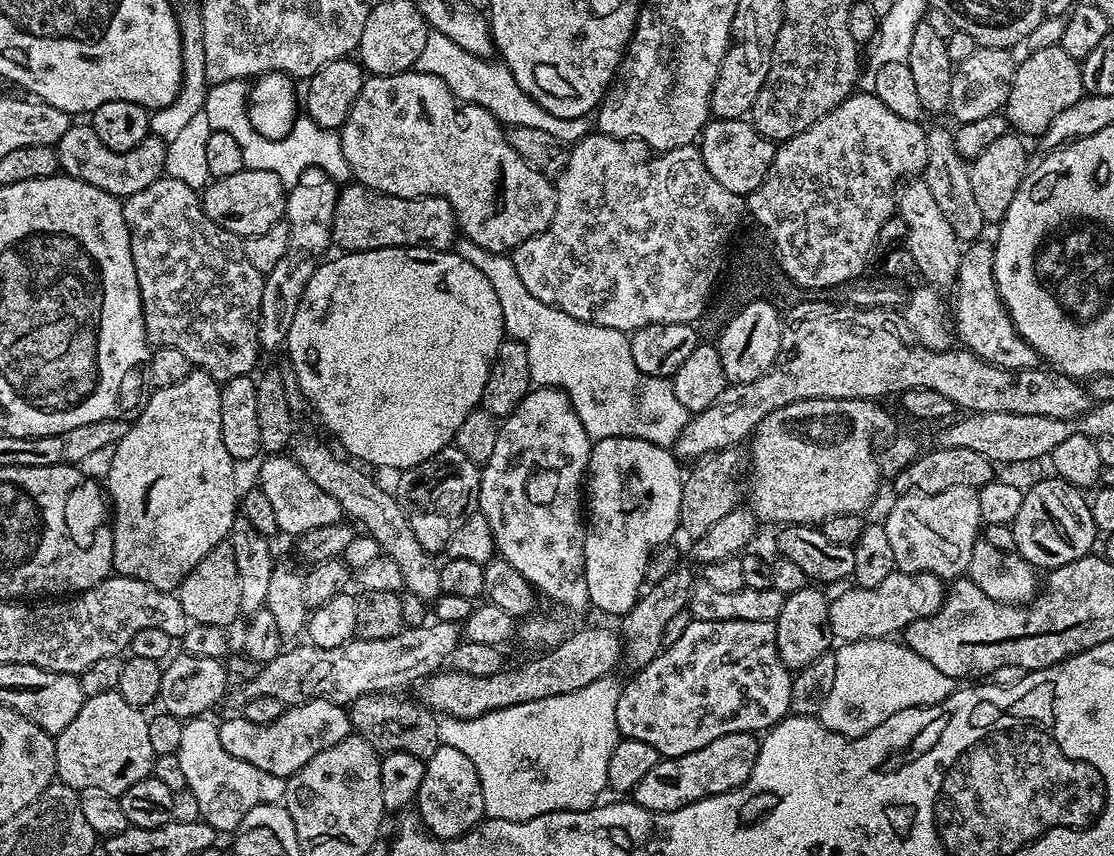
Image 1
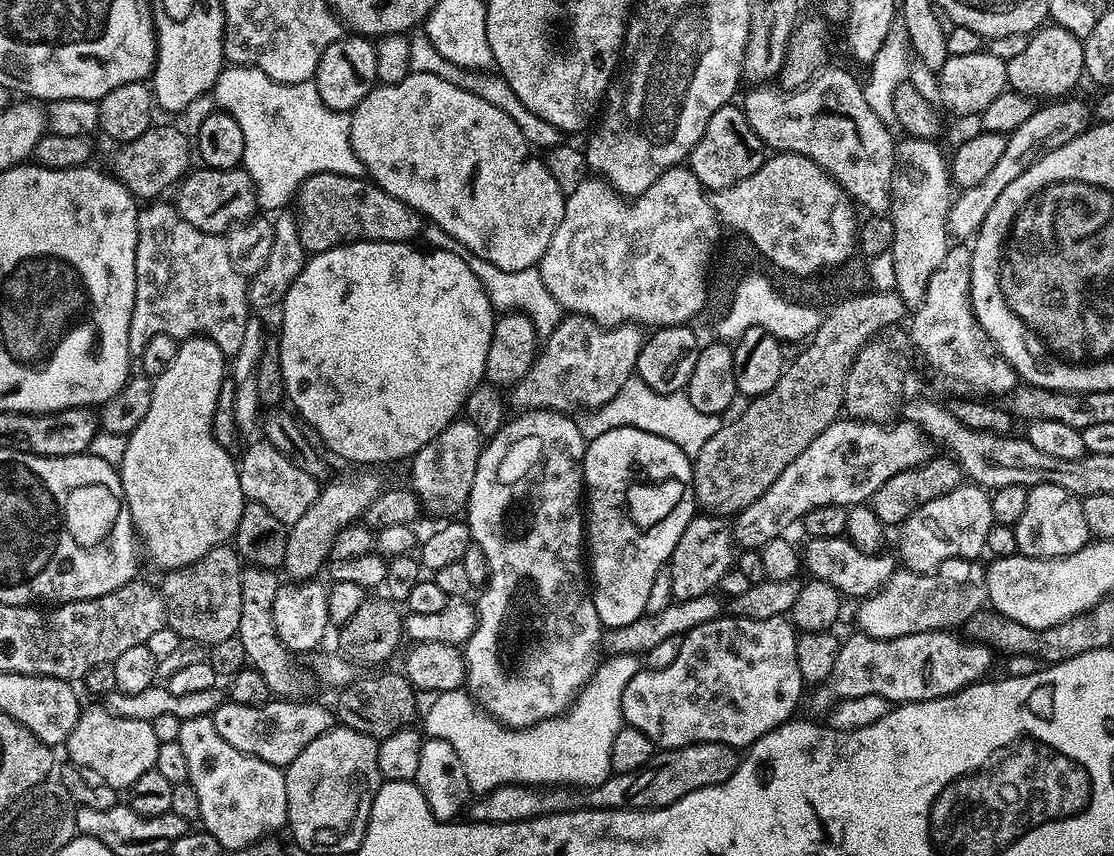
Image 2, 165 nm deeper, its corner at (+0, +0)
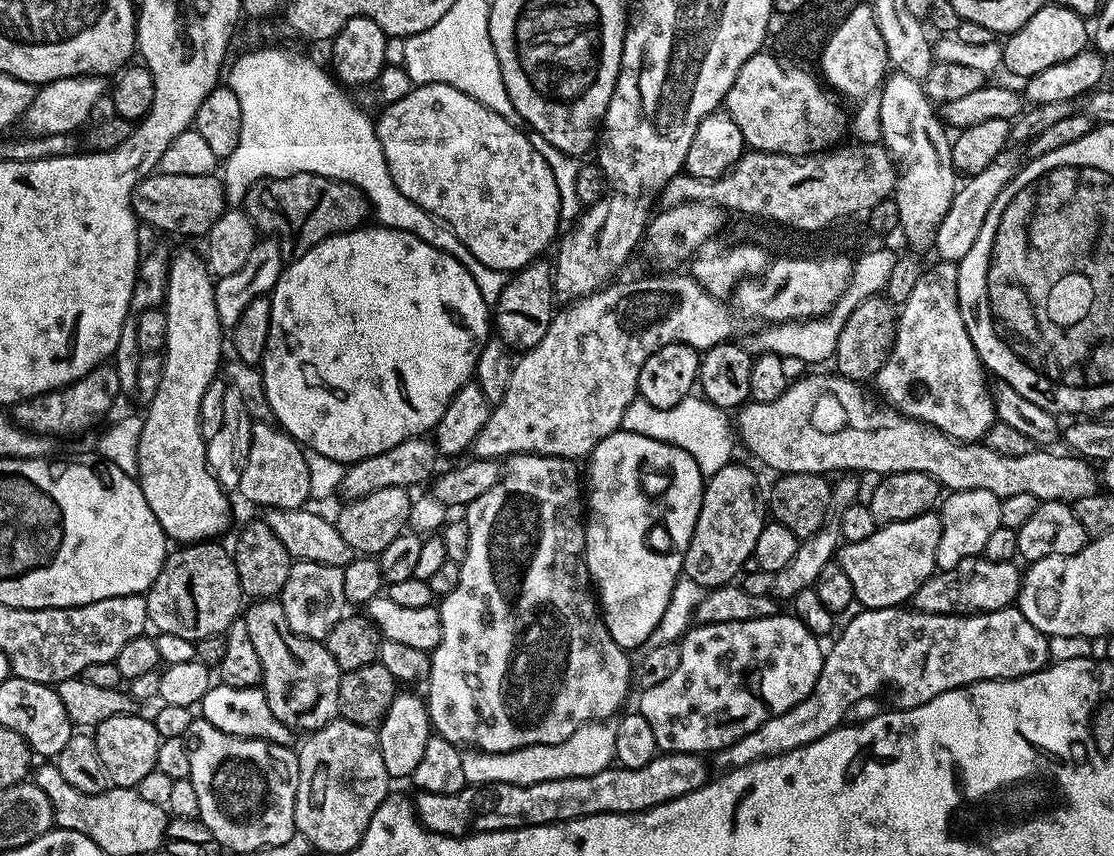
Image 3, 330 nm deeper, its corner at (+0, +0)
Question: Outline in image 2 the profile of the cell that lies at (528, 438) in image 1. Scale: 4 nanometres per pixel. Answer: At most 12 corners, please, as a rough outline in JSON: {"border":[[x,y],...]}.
{"border":[[530,410],[466,505],[488,563],[463,645],[505,728],[602,663],[579,423]]}

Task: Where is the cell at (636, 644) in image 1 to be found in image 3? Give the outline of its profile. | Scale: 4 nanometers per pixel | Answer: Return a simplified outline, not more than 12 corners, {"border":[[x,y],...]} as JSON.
{"border":[[739,462],[705,479],[683,575],[733,583],[765,523]]}

